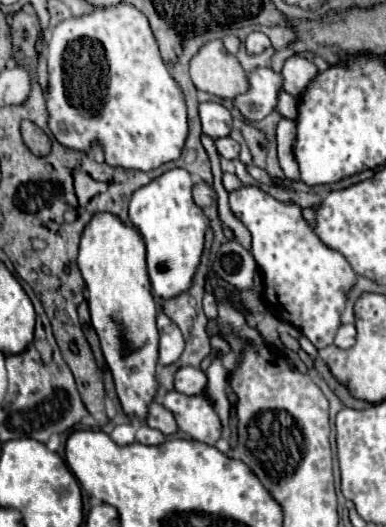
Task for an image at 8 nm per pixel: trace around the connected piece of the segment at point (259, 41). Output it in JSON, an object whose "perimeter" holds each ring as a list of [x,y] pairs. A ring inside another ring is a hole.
{"perimeter":[[[254,31],[254,33],[250,33],[248,35],[248,39],[246,39],[246,49],[248,49],[248,53],[262,53],[266,47],[270,45],[270,39],[264,35],[264,33],[260,33],[260,31]]]}

